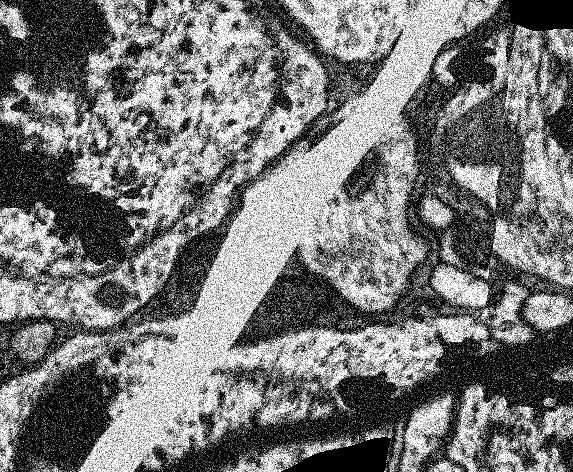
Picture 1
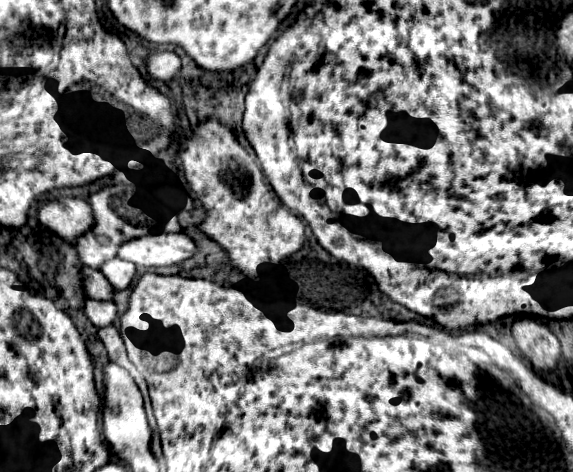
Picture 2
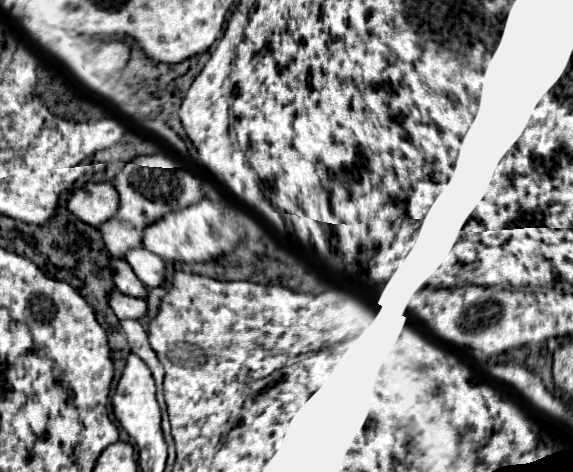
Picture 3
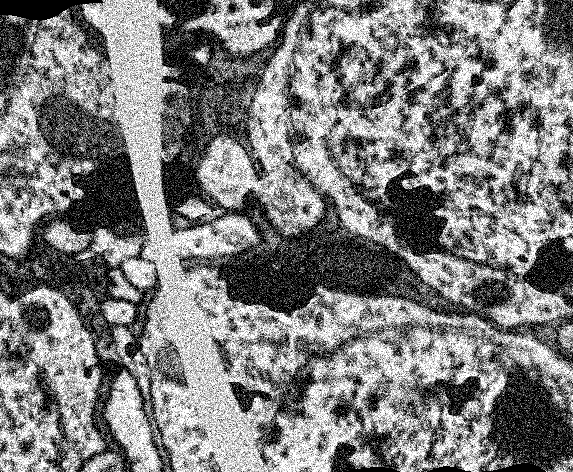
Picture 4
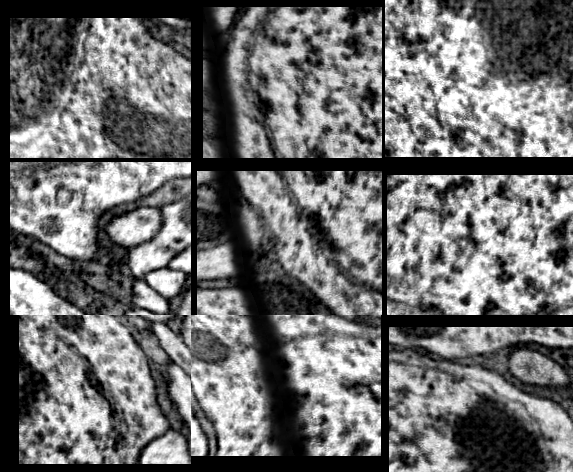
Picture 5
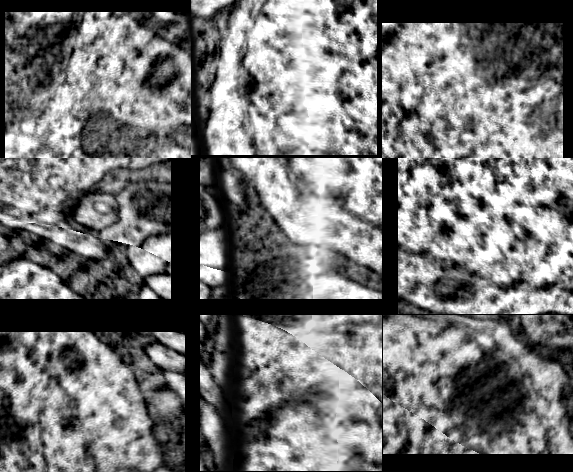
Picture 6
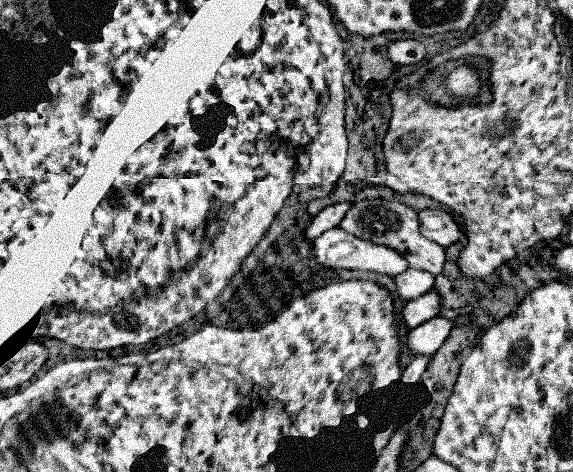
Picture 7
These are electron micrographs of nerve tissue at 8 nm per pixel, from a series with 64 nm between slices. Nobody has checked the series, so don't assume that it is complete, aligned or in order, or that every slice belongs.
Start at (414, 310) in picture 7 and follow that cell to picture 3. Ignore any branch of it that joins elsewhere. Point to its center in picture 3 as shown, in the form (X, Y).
(125, 280)

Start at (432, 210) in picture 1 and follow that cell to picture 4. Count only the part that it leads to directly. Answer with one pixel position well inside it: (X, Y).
(194, 209)

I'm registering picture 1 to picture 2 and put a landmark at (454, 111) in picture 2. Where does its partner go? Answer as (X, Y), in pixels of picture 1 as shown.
(122, 100)

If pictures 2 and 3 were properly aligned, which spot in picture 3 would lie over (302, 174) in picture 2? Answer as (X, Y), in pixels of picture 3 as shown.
(243, 155)

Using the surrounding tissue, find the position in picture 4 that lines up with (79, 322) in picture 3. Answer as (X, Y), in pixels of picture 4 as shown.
(65, 327)

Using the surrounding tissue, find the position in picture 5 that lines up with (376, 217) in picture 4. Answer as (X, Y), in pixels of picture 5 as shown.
(316, 253)

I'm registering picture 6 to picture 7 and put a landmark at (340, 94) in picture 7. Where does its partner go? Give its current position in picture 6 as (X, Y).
(225, 73)

